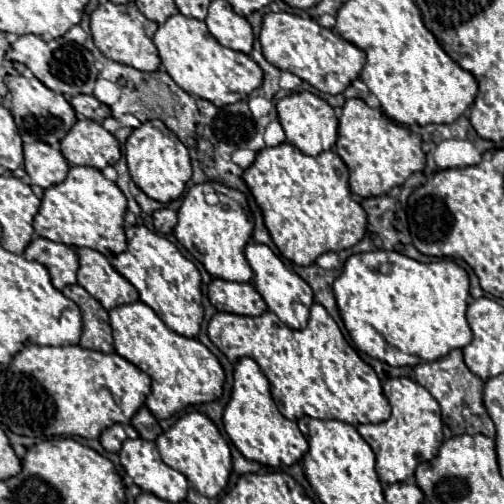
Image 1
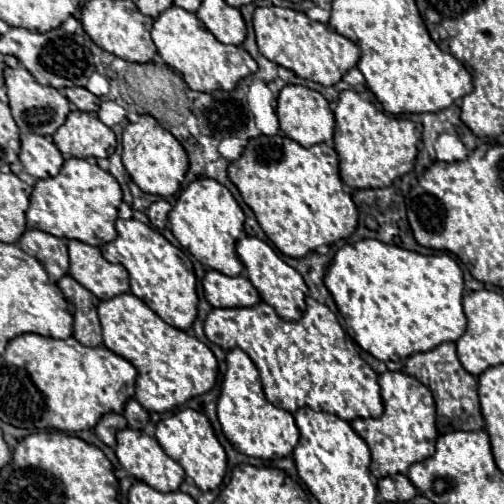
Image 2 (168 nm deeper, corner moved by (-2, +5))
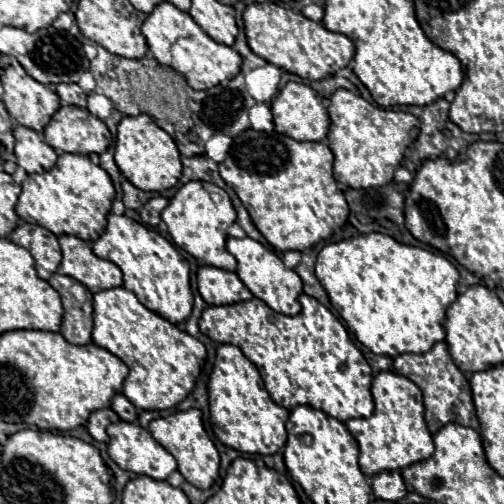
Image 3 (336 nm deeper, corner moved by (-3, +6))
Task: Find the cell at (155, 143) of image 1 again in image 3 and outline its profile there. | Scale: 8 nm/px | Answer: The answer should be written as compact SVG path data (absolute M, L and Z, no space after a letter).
M140 114L136 118L124 116L120 120L114 150L116 150L114 152L116 166L140 190L146 190L146 192L168 190L178 182L182 174L180 154L174 140L160 126L156 126L154 120L146 114Z

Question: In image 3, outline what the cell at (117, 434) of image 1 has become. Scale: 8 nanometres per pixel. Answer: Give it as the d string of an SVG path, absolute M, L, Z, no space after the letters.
M102 408L102 410L96 410L92 412L92 416L88 418L88 432L94 440L98 442L108 442L108 434L106 434L106 426L112 424L112 422L118 422L118 414L112 410L112 408Z

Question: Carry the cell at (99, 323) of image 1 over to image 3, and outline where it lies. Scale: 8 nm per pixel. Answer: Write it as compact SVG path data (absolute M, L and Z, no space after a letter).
M58 272L52 274L48 282L60 294L64 306L60 334L70 344L90 344L92 342L92 294L74 278Z

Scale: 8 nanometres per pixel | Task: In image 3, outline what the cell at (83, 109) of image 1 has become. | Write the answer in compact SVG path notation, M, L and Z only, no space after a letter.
M58 84L56 94L58 94L60 102L74 104L74 106L80 106L80 108L86 106L86 94L82 92L82 88L78 84Z

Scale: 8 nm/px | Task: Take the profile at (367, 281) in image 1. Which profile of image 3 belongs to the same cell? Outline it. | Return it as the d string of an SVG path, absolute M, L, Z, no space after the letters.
M370 232L326 244L316 260L316 278L328 292L332 306L344 318L348 330L374 354L386 354L390 358L404 352L424 354L432 348L434 342L444 340L442 322L448 306L458 296L458 270L448 258L424 248L400 244L392 236L380 232Z

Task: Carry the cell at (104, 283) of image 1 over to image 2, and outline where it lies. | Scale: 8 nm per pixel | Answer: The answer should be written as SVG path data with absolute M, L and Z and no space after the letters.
M69 241L69 273L85 289L99 299L111 299L121 293L129 293L129 273L123 265L109 263L99 247L85 245L81 241Z

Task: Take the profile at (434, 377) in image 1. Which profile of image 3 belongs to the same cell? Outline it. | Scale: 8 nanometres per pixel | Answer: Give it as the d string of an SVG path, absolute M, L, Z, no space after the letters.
M436 342L426 354L400 354L394 358L394 372L400 376L406 376L412 380L424 396L424 420L430 430L430 434L436 434L440 426L446 426L448 422L456 422L462 426L470 426L474 430L480 428L472 392L468 384L468 376L458 370L458 366L452 362L448 354L448 346L444 342Z

